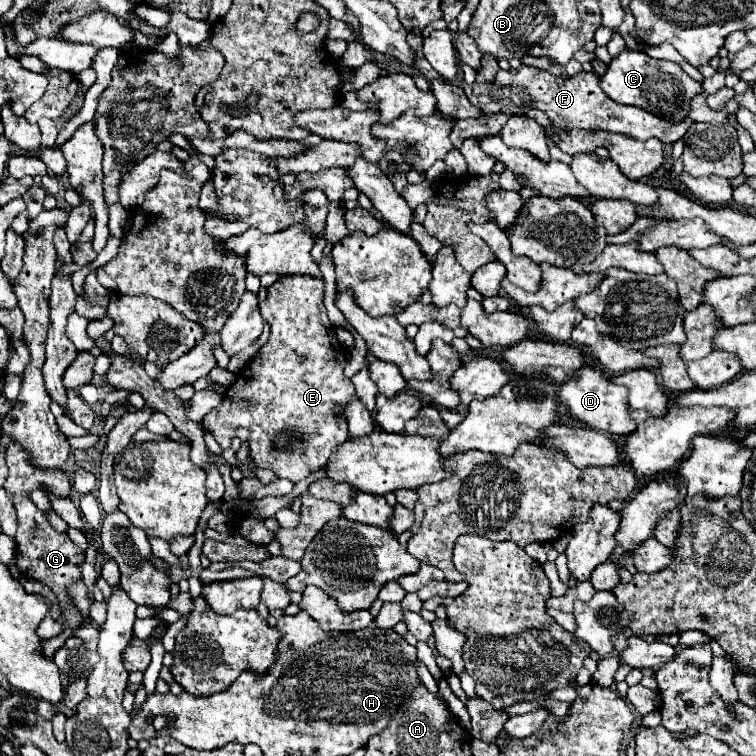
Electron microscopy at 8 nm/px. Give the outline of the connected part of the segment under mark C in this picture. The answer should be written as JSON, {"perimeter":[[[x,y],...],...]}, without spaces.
{"perimeter":[[[624,49],[608,63],[606,73],[600,77],[600,89],[616,103],[636,105],[660,117],[682,121],[690,111],[690,99],[702,91],[702,85],[686,75],[678,63],[654,59],[642,51]]]}

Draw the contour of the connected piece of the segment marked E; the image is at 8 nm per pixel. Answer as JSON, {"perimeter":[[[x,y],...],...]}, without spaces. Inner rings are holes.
{"perimeter":[[[286,275],[282,281],[276,281],[268,287],[268,299],[260,303],[262,317],[270,323],[270,337],[260,347],[256,361],[250,361],[244,373],[236,377],[236,381],[228,387],[222,397],[222,403],[208,413],[208,431],[220,443],[222,449],[228,449],[232,439],[236,437],[236,429],[244,427],[250,431],[250,455],[262,469],[272,469],[280,479],[290,479],[298,483],[306,479],[310,473],[322,469],[330,457],[330,453],[348,439],[348,423],[344,417],[344,407],[348,401],[356,399],[352,381],[344,375],[344,365],[348,359],[348,349],[338,343],[334,327],[326,315],[324,303],[324,281],[308,275]],[[340,405],[340,413],[334,407]],[[280,433],[290,433],[292,449],[280,451],[276,447],[276,439]]]}

